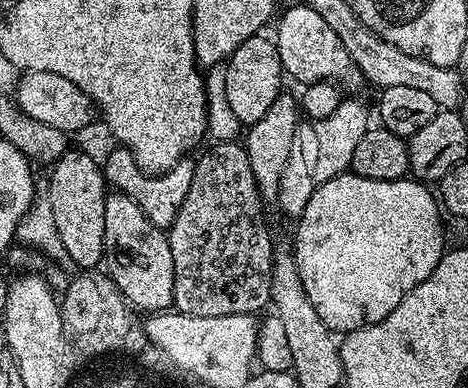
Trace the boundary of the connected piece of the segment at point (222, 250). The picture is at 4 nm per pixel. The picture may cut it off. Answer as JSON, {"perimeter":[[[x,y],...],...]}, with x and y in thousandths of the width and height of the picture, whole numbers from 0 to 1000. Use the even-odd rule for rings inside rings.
{"perimeter":[[[487,358],[453,371],[453,384],[417,415],[404,503],[395,503],[378,564],[370,564],[365,588],[355,593],[361,647],[370,647],[372,794],[395,812],[545,812],[551,796],[568,799],[579,773],[583,629],[579,601],[562,572],[566,521],[553,497],[549,461],[541,461],[541,430],[532,430],[526,381],[517,371],[500,374],[498,363]]]}

